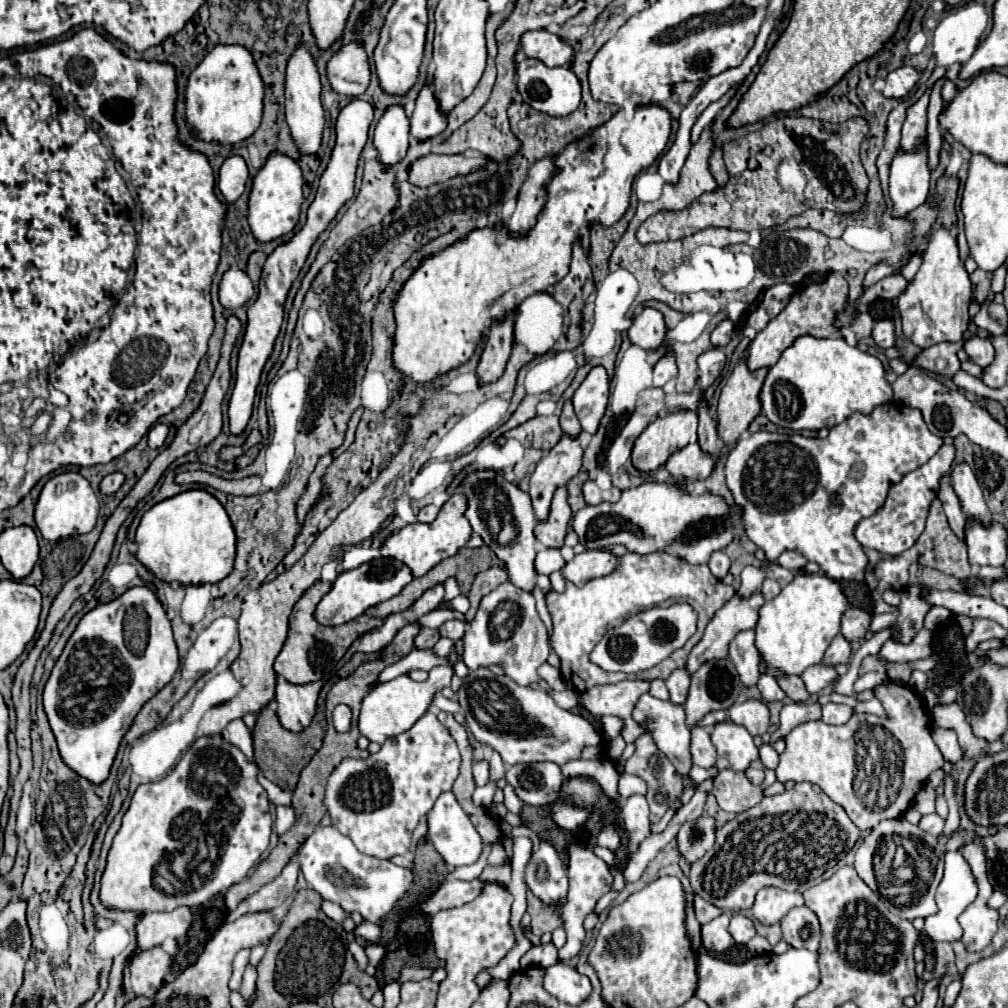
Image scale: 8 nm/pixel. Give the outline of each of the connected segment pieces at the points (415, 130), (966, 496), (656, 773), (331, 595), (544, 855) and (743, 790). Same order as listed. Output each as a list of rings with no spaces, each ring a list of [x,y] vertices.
[[[432,75],[426,77],[424,87],[420,89],[416,97],[416,107],[410,117],[410,139],[412,141],[424,141],[428,137],[434,137],[446,129],[446,115],[440,109],[440,103],[434,95],[432,87]]]
[[[958,463],[952,469],[952,487],[962,503],[962,509],[966,513],[968,519],[976,519],[982,523],[990,521],[990,511],[982,499],[982,491],[980,485],[976,481],[974,471],[970,469],[968,463]]]
[[[646,733],[636,739],[636,751],[626,763],[626,773],[638,775],[648,783],[650,821],[658,823],[670,809],[674,799],[684,791],[682,777],[676,773],[668,757],[656,747],[654,739]]]
[[[374,559],[370,563],[364,563],[352,571],[342,571],[336,581],[332,583],[332,589],[320,599],[320,603],[316,605],[314,617],[320,625],[342,625],[352,621],[354,617],[362,615],[368,607],[378,605],[394,595],[398,595],[410,581],[412,581],[412,573],[408,571],[408,567],[404,567],[404,563],[396,561],[396,559]]]
[[[540,841],[538,849],[532,853],[526,865],[526,885],[542,903],[556,905],[564,901],[568,877],[562,859],[548,841]]]
[[[724,769],[716,777],[716,785],[714,785],[712,793],[716,793],[718,805],[724,811],[740,813],[740,811],[754,807],[758,801],[762,801],[762,789],[772,785],[774,781],[776,781],[776,773],[770,769],[766,771],[766,779],[760,787],[754,787],[742,771]]]

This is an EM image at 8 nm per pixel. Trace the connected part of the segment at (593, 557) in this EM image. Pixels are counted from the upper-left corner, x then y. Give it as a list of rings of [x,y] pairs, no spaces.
[[[594,549],[576,555],[570,563],[564,565],[562,573],[576,587],[582,587],[590,579],[606,577],[618,569],[618,557],[608,549]]]

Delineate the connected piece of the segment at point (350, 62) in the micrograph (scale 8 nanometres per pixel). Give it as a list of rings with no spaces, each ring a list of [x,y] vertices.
[[[350,41],[328,61],[328,81],[340,95],[360,97],[370,83],[370,57],[362,41]]]

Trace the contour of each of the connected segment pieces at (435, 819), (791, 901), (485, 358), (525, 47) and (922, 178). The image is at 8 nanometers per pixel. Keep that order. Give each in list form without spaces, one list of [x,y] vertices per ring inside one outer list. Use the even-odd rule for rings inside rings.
[[[450,791],[442,793],[436,799],[434,807],[426,815],[426,825],[428,825],[428,833],[426,833],[428,839],[434,843],[436,851],[442,855],[442,859],[446,861],[446,865],[450,869],[460,867],[460,865],[470,865],[470,863],[476,863],[478,861],[484,843],[482,843],[478,831],[474,829],[470,817],[462,811],[462,807],[458,805],[456,797]]]
[[[764,887],[756,895],[752,913],[762,925],[770,927],[770,925],[776,925],[790,909],[802,907],[802,905],[804,905],[804,897],[800,891],[788,893],[778,887]]]
[[[510,313],[502,323],[492,323],[484,353],[480,357],[476,377],[480,383],[494,383],[506,369],[512,345],[514,345],[514,315]]]
[[[544,29],[522,33],[520,49],[526,53],[526,57],[540,59],[548,67],[570,65],[572,55],[574,55],[572,47],[566,45],[564,39],[560,39],[558,35],[552,35]]]
[[[918,143],[912,151],[898,151],[890,167],[892,215],[908,215],[926,201],[930,187],[928,143]]]

